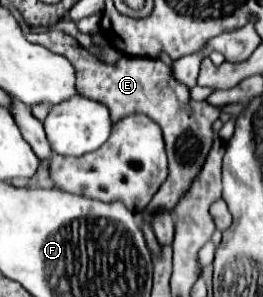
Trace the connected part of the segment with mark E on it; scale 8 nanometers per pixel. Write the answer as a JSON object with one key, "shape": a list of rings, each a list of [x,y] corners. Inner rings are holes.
{"shape":[[[48,30],[48,32],[30,32],[26,36],[30,42],[38,42],[46,46],[48,50],[66,56],[74,64],[76,80],[78,80],[78,92],[90,100],[96,100],[100,104],[106,104],[110,108],[110,118],[114,122],[122,120],[124,116],[132,112],[142,112],[150,116],[156,124],[160,124],[164,132],[164,142],[166,142],[166,152],[168,152],[168,164],[170,164],[170,174],[166,182],[160,186],[152,202],[148,204],[144,214],[154,214],[158,208],[168,208],[172,210],[178,202],[178,198],[186,192],[194,176],[198,174],[200,166],[204,164],[210,146],[212,146],[212,124],[220,114],[220,108],[204,102],[194,102],[190,98],[190,90],[184,84],[178,84],[172,78],[170,66],[166,66],[160,60],[146,60],[146,58],[136,58],[136,56],[122,56],[118,64],[102,64],[98,62],[88,50],[84,50],[76,38],[60,32],[60,30]]]}

